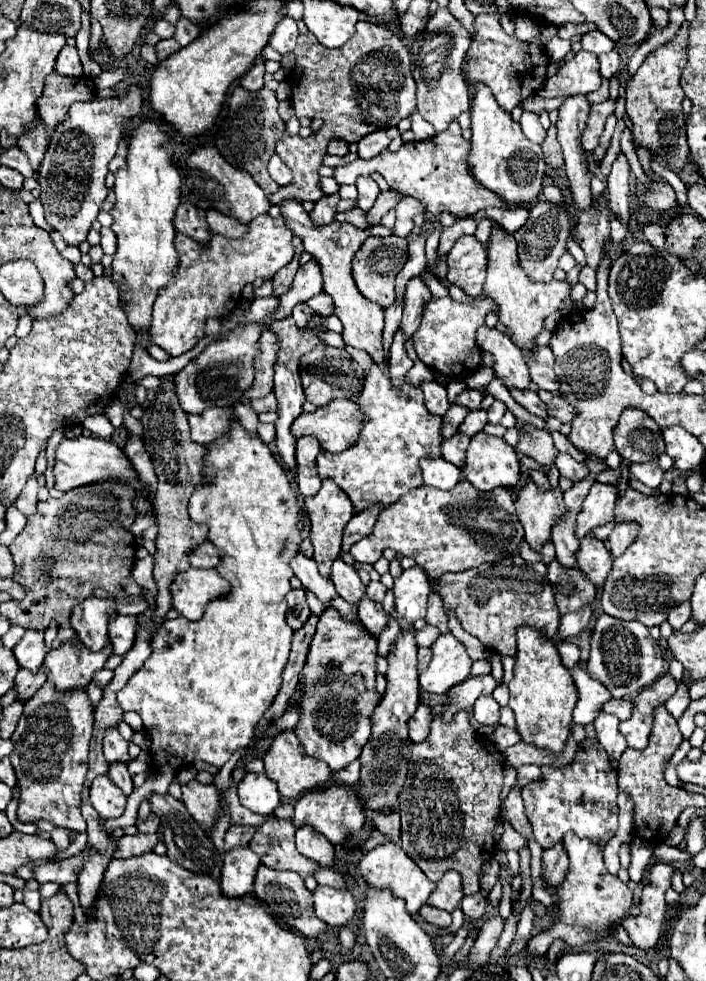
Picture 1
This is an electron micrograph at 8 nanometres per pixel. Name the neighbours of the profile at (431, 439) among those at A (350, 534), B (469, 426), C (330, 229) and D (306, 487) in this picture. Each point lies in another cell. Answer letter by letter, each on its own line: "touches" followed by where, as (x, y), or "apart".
A: touches (370, 506)
B: apart
C: touches (380, 363)
D: touches (317, 466)

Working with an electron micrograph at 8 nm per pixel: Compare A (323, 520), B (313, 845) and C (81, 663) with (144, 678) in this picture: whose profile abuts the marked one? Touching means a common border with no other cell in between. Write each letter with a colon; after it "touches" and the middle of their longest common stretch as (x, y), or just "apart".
A: touches (303, 506)
B: apart
C: apart

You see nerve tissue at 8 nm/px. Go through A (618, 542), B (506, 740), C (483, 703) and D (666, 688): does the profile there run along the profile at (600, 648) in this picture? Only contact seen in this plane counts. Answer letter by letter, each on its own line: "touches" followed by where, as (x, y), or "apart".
A: apart
B: apart
C: apart
D: touches (651, 684)

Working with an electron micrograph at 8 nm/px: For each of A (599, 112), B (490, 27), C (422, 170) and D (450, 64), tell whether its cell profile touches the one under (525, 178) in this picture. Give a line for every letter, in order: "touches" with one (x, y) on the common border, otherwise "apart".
A: apart
B: touches (492, 94)
C: touches (481, 183)
D: touches (470, 100)

